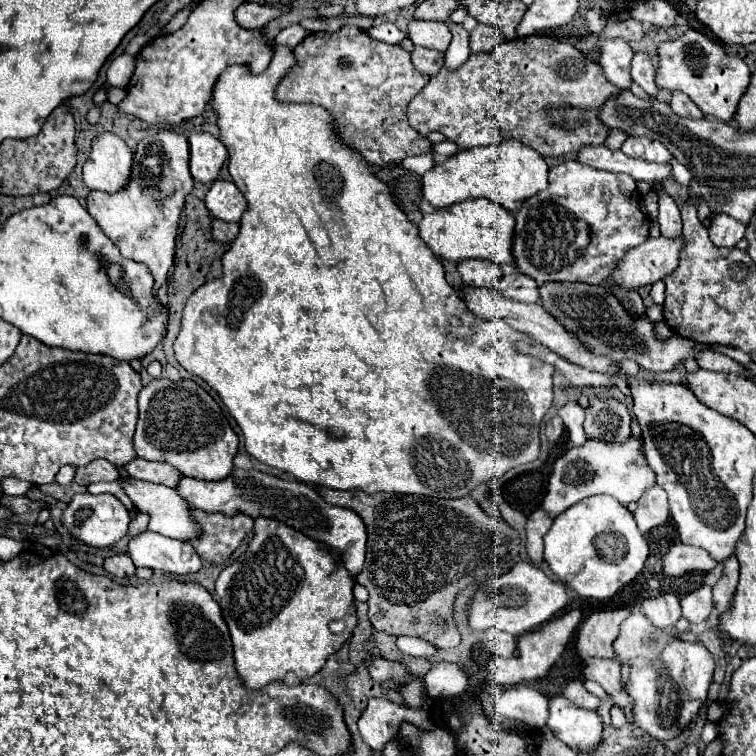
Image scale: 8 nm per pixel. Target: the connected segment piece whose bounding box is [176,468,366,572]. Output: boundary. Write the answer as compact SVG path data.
M234 468L228 478L220 482L206 482L196 478L184 478L180 480L178 488L180 496L188 500L190 506L204 510L204 512L222 512L224 516L236 516L246 514L250 518L276 518L294 530L306 534L308 538L314 538L318 542L328 544L330 548L338 548L342 552L342 562L350 572L360 572L364 564L366 554L366 528L360 516L356 512L342 508L342 506L330 506L326 504L318 492L298 480L282 480L272 474L264 474L260 470L240 470Z

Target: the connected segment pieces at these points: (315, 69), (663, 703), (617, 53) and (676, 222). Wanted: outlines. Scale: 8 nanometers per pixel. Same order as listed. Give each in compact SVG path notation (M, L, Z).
M346 24L332 34L330 32L308 34L294 48L294 54L298 58L298 64L292 68L288 78L284 78L282 84L278 86L276 90L278 100L308 102L330 110L342 128L342 138L374 166L388 166L390 162L402 162L406 156L432 152L432 146L428 144L428 140L422 138L418 132L414 132L414 128L408 124L408 118L406 118L410 100L428 82L428 76L424 76L412 66L410 54L406 50L402 50L396 44L380 42L372 38L366 30L354 24Z
M632 612L620 626L620 640L616 640L618 660L632 664L628 694L634 700L636 726L646 730L656 740L670 740L698 716L706 702L708 688L714 674L714 658L700 642L682 642L648 624L640 612Z
M602 38L598 40L600 46L600 64L604 68L604 74L612 84L626 90L630 88L630 60L634 56L634 50L628 42L620 38Z
M656 184L656 188L660 188L658 200L660 200L660 214L658 214L658 224L662 230L664 238L680 238L682 236L682 218L680 218L680 210L676 206L676 202L672 200L672 196L662 188L662 184Z

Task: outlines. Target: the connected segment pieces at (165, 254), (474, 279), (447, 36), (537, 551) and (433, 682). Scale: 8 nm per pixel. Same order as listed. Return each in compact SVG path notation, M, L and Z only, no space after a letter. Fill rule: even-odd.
M156 132L146 136L134 154L134 168L132 180L128 188L118 194L104 194L104 192L90 192L88 196L88 212L102 228L102 232L118 246L124 258L132 258L136 262L144 262L152 276L156 278L156 290L166 286L168 270L174 264L174 250L176 250L176 236L178 236L178 222L180 210L184 206L186 194L192 190L192 176L188 168L188 138L176 132ZM146 156L160 158L160 174L146 176L142 160Z
M462 260L458 262L458 272L466 286L494 288L502 278L502 270L492 260Z
M412 18L408 24L408 38L416 46L424 46L424 48L444 52L444 48L448 48L448 44L452 40L452 32L450 32L450 26L446 22Z
M536 510L532 512L532 516L528 518L526 524L526 550L530 560L540 566L542 564L542 550L544 550L544 534L550 530L552 526L552 516L548 516L546 510Z
M440 662L430 668L424 678L426 690L432 698L456 698L468 688L468 678L460 666L450 662Z

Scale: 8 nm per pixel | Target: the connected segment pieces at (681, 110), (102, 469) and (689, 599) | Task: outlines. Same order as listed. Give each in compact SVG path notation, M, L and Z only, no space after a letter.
M672 90L672 100L670 100L670 108L684 118L704 118L704 114L700 112L700 108L680 90Z
M96 460L92 464L86 464L84 468L78 468L74 480L80 486L88 486L98 480L118 480L118 470L114 464L110 464L106 460Z
M702 586L702 588L694 590L692 594L684 596L680 602L682 602L682 614L690 620L690 624L704 622L710 616L712 608L714 608L712 588L710 586Z

